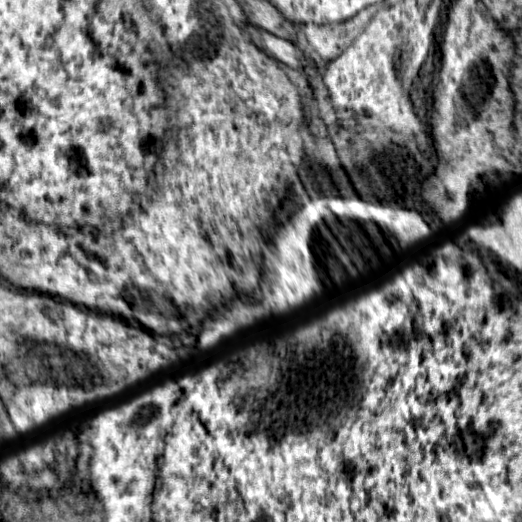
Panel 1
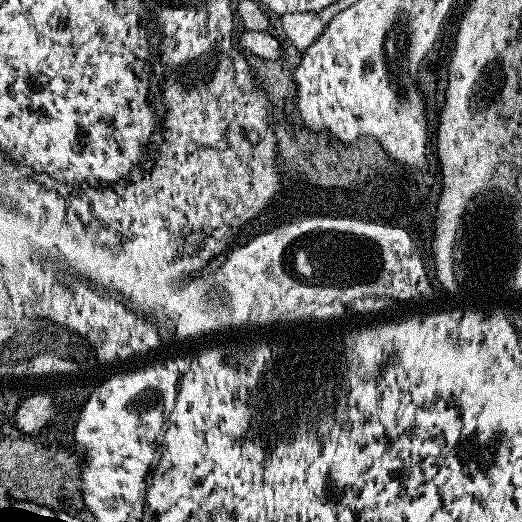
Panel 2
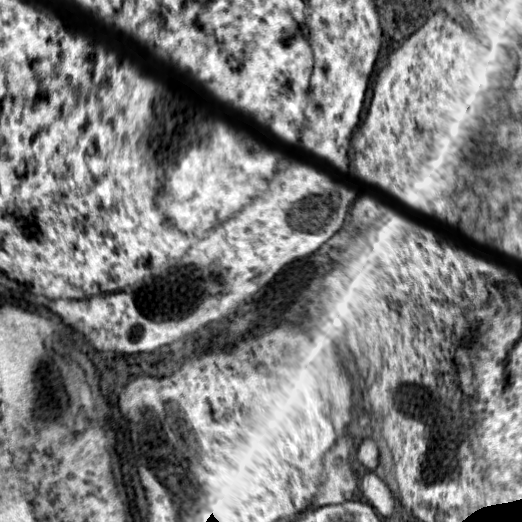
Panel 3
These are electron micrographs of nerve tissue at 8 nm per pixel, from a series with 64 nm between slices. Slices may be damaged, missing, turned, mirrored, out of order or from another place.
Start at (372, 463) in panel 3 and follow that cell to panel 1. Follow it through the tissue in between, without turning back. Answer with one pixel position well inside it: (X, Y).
(290, 55)

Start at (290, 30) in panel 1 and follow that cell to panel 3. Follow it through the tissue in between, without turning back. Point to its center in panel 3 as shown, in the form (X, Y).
(379, 497)

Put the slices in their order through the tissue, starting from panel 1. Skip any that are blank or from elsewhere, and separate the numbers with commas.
1, 2, 3

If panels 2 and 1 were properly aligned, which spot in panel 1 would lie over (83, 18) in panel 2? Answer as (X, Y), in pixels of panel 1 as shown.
(69, 31)

